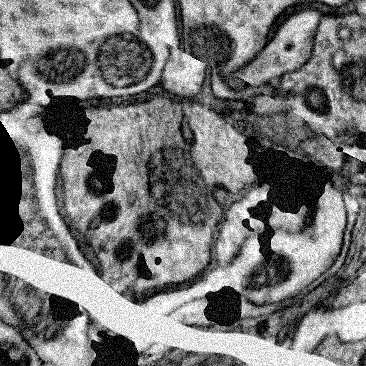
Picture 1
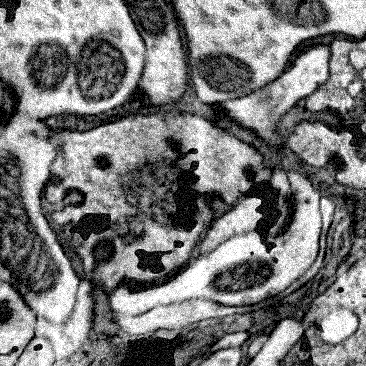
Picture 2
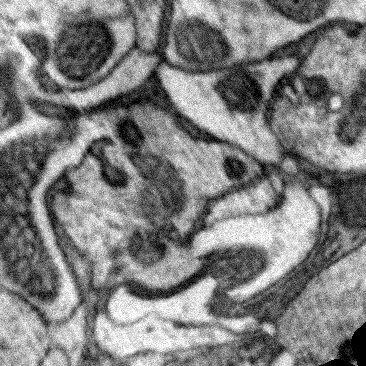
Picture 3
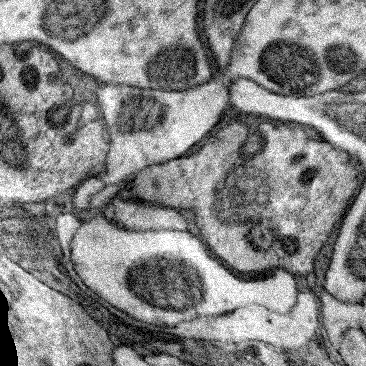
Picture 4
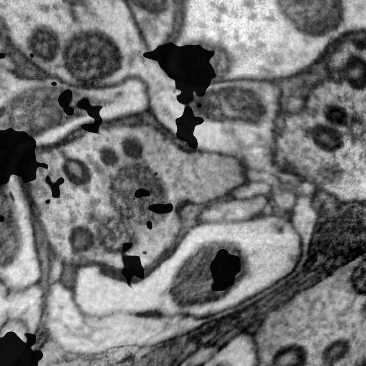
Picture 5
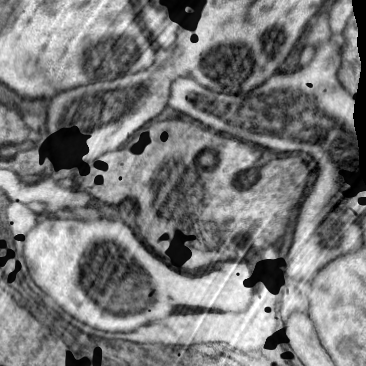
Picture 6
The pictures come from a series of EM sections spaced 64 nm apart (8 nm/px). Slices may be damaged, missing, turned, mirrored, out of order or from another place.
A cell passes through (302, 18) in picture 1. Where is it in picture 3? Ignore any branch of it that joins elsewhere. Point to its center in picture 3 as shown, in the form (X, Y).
(223, 105)

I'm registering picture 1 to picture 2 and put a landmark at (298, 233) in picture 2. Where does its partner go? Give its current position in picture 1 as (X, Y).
(320, 228)

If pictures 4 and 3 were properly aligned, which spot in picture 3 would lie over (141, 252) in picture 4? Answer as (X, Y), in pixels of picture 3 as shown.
(251, 235)

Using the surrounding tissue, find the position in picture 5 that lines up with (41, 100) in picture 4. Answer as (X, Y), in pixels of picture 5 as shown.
(352, 98)

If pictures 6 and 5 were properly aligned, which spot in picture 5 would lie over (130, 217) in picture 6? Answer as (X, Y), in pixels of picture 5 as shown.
(187, 220)

